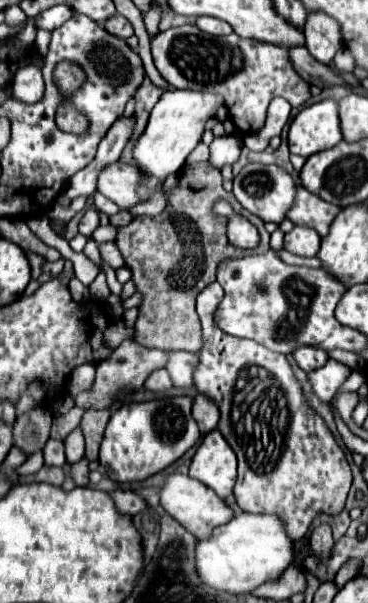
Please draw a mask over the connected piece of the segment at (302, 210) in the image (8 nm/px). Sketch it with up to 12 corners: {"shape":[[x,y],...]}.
{"shape":[[297,186],[287,212],[293,224],[309,226],[319,236],[339,214],[339,206]]}

